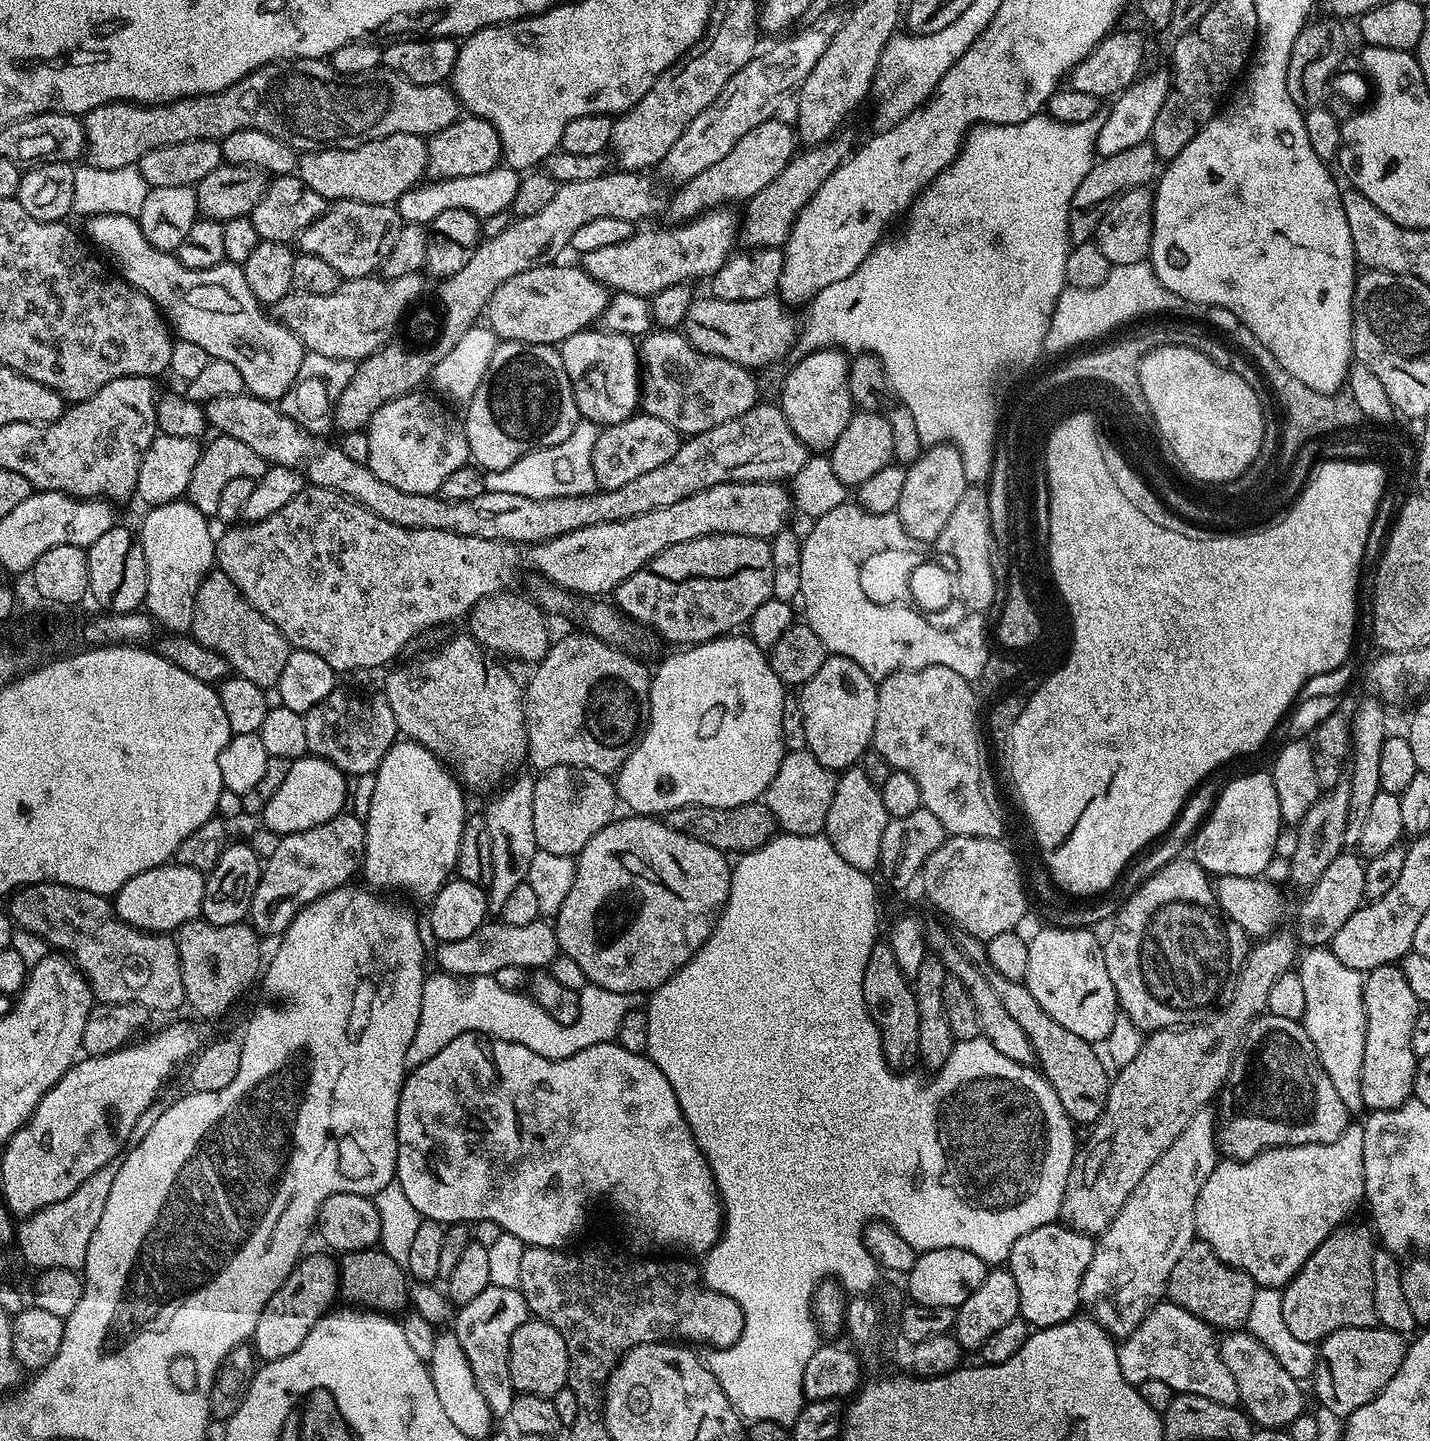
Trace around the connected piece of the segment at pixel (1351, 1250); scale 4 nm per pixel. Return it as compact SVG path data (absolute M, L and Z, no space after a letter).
M1352 1223L1334 1229L1322 1246L1306 1258L1296 1277L1282 1289L1282 1319L1286 1321L1290 1334L1294 1334L1294 1338L1302 1338L1302 1342L1316 1344L1343 1328L1371 1328L1377 1323L1374 1310L1374 1254L1378 1250L1378 1240L1367 1223Z

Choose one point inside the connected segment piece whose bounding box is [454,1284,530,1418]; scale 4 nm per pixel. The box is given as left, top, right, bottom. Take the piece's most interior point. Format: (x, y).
(484, 1326)

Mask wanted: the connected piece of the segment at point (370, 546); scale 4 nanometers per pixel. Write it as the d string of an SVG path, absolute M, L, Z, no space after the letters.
M754 482L753 484L719 484L710 486L690 498L682 498L682 502L674 502L674 506L662 506L662 510L650 510L641 516L626 518L618 522L606 522L605 524L595 524L594 526L582 526L578 530L570 530L570 534L562 534L558 538L543 540L540 544L510 544L502 540L487 540L486 538L474 538L473 536L459 536L446 530L418 530L417 528L403 528L394 526L394 522L386 522L386 518L378 518L370 510L366 510L360 504L353 500L348 500L345 496L339 496L334 490L329 488L318 488L315 486L305 486L278 514L270 514L270 518L262 518L262 522L237 523L235 526L228 526L224 533L219 533L216 540L216 559L215 567L238 586L238 590L249 600L265 618L278 629L288 639L289 645L293 649L301 648L310 654L318 654L337 674L344 672L356 672L359 668L380 668L383 664L391 665L396 655L415 638L419 632L427 630L431 624L448 624L451 620L467 617L468 613L480 600L485 600L488 596L497 596L498 593L505 590L515 589L516 584L516 567L519 564L525 564L528 568L533 568L537 577L543 578L549 584L556 584L563 588L565 592L574 592L584 598L604 598L609 594L615 593L616 587L630 574L634 574L642 567L643 564L650 563L655 556L662 554L670 546L678 546L682 542L690 542L694 538L703 536L717 536L718 534L738 534L739 536L753 536L759 540L771 541L781 531L789 527L788 519L794 515L793 499L789 489L780 482Z

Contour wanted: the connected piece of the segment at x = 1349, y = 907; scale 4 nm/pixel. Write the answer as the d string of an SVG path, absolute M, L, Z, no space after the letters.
M1345 850L1340 853L1330 866L1322 874L1318 883L1311 885L1303 893L1304 901L1296 912L1295 935L1299 943L1304 946L1328 946L1331 945L1334 934L1342 930L1346 918L1360 909L1365 903L1364 887L1366 886L1366 874L1364 873L1365 861L1355 851Z

